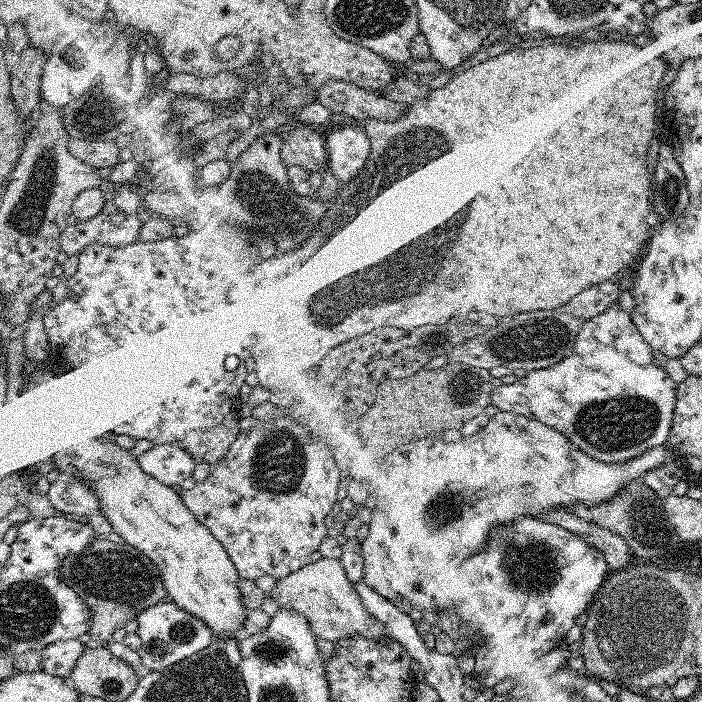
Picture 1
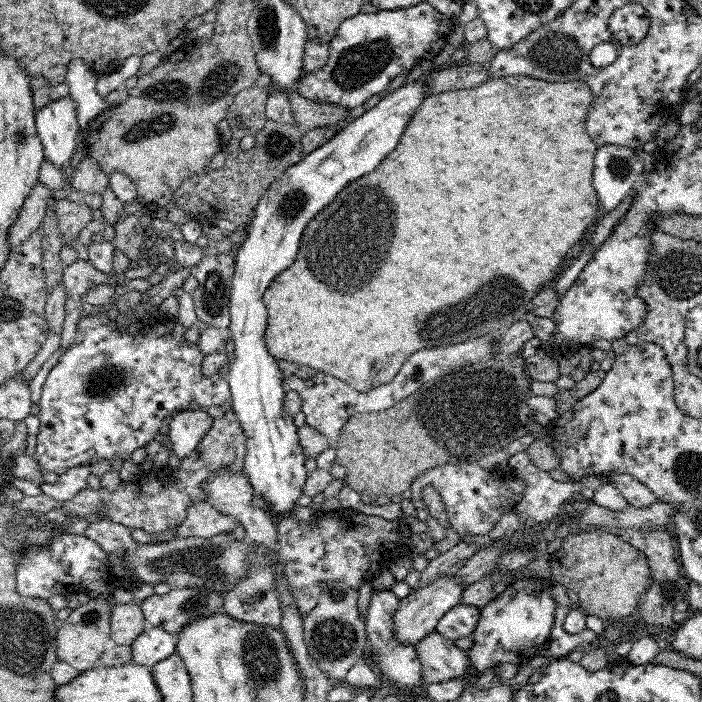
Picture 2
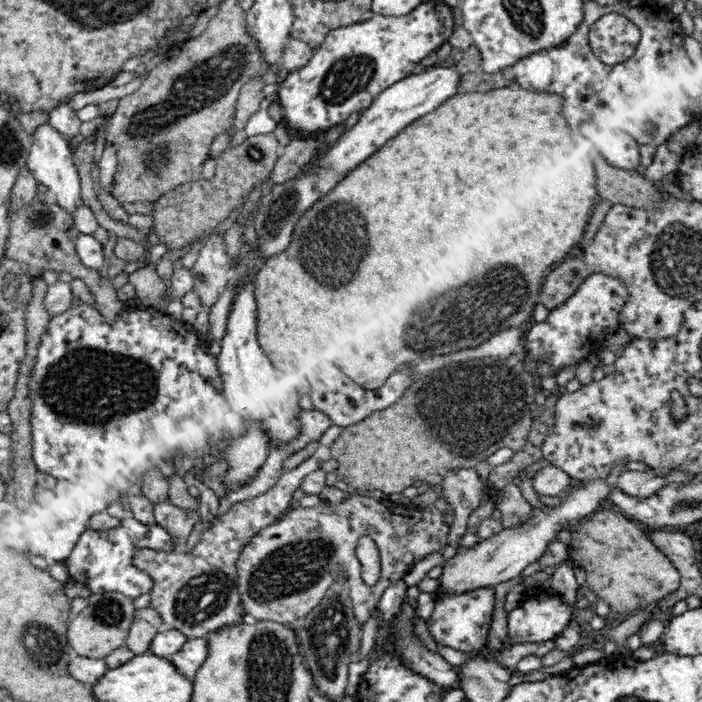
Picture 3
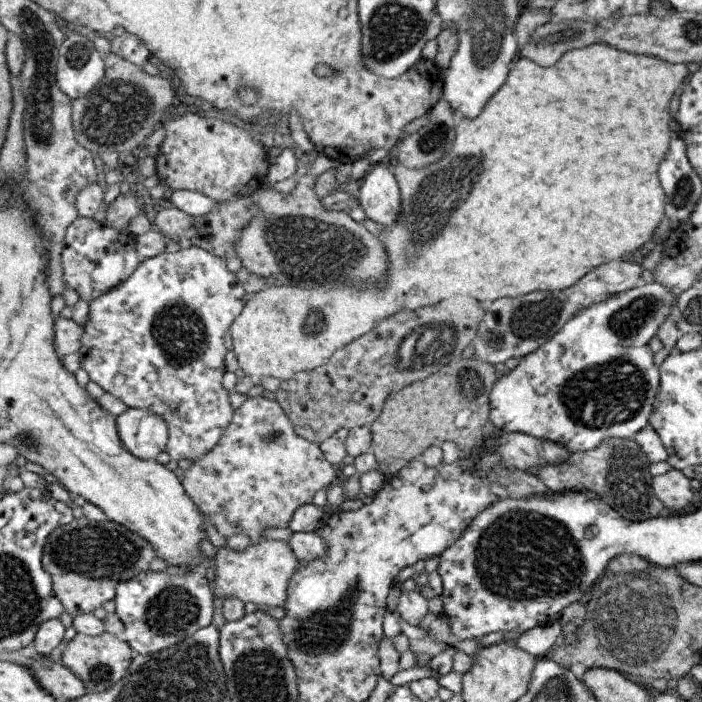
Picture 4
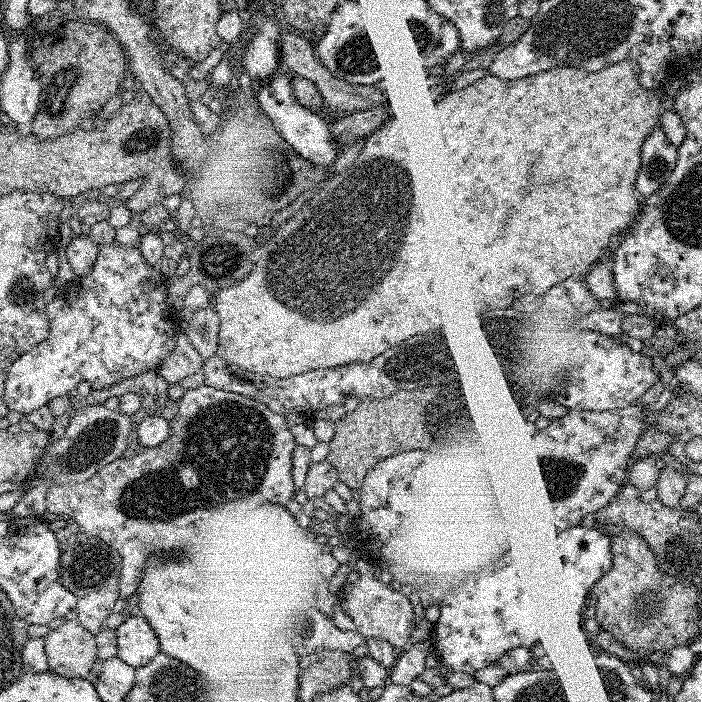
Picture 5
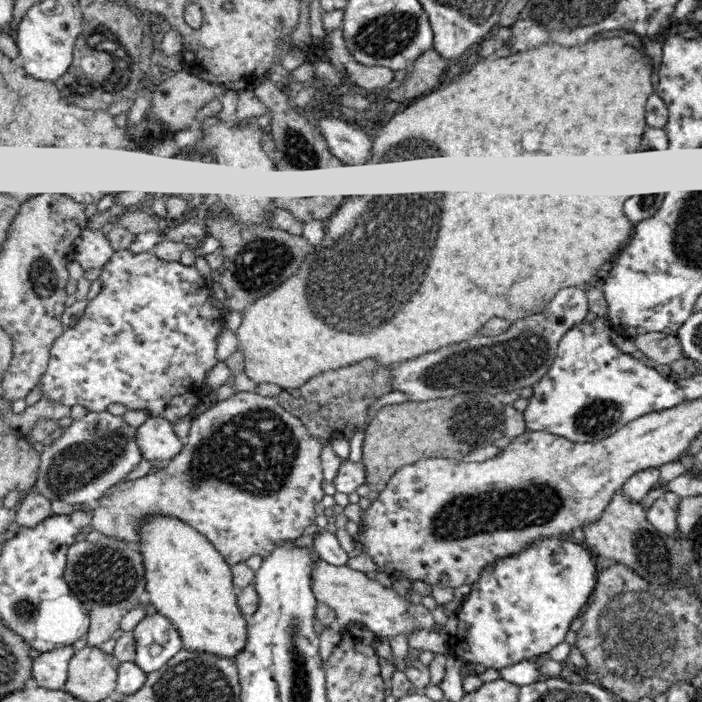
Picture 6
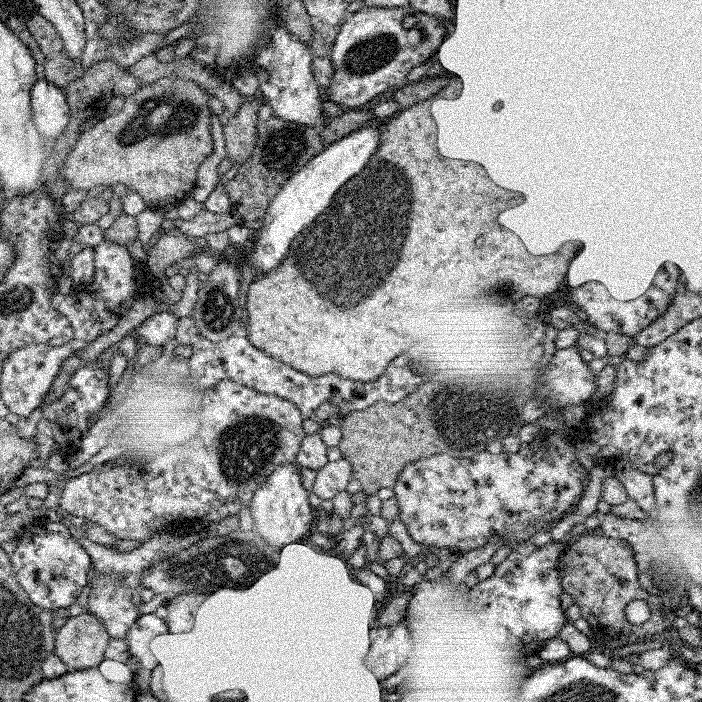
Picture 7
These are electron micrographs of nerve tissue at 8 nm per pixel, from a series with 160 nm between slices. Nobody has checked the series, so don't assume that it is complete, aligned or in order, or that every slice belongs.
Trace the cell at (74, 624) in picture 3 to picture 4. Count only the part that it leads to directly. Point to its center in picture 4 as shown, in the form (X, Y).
(102, 661)

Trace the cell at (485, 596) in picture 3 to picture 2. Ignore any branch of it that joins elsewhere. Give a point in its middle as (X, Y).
(460, 621)

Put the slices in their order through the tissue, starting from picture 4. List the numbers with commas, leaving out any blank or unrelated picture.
4, 1, 6, 5, 7, 2, 3

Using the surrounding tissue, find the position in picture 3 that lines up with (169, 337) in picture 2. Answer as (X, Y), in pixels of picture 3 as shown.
(160, 343)

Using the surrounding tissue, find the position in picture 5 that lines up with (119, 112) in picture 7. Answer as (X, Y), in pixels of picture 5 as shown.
(99, 118)

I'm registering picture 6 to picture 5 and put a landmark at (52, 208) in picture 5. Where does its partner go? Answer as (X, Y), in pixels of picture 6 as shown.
(67, 221)

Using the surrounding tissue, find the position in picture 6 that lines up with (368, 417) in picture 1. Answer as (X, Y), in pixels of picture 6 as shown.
(373, 439)

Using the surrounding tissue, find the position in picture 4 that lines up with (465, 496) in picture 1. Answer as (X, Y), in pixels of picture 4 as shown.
(469, 501)

